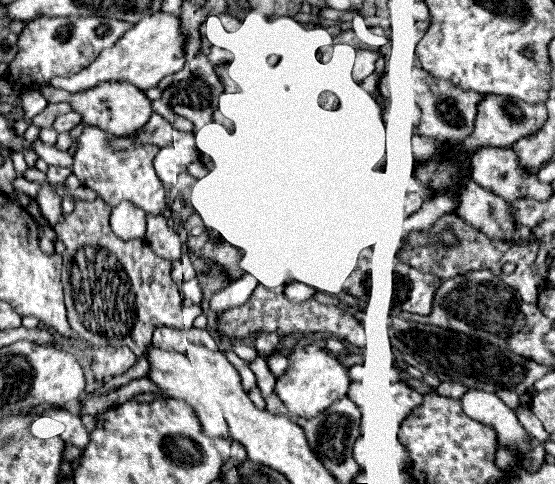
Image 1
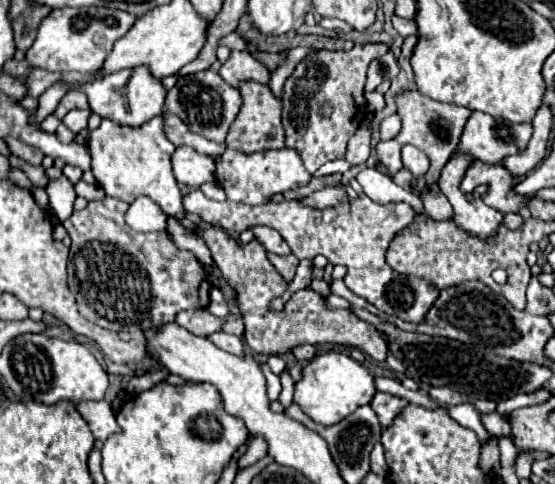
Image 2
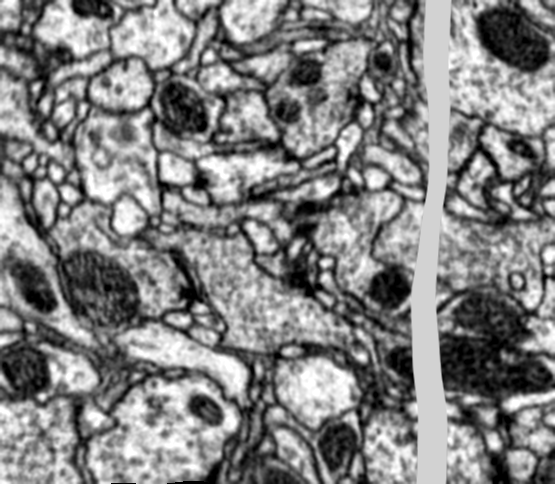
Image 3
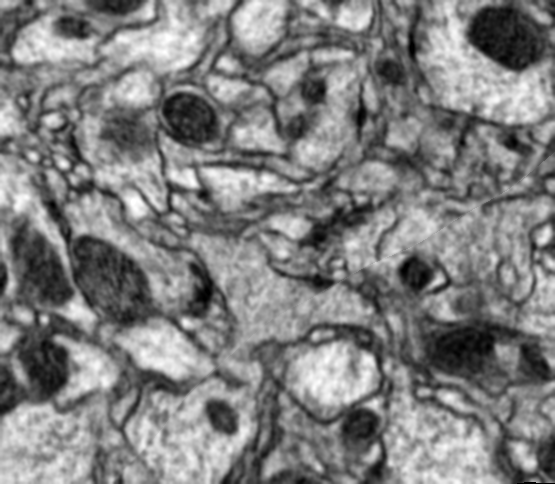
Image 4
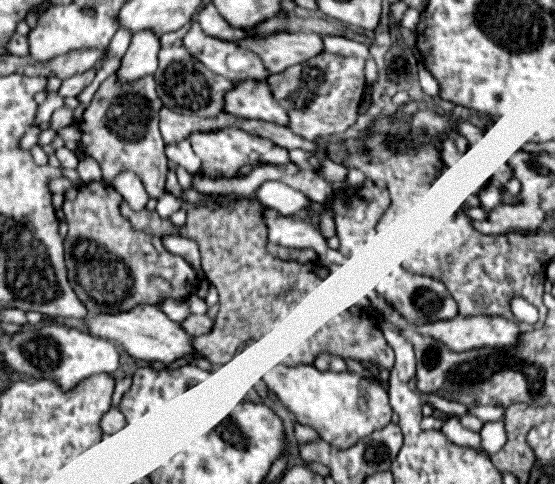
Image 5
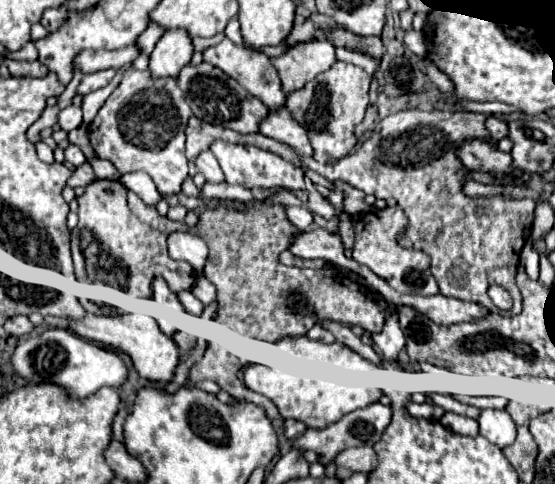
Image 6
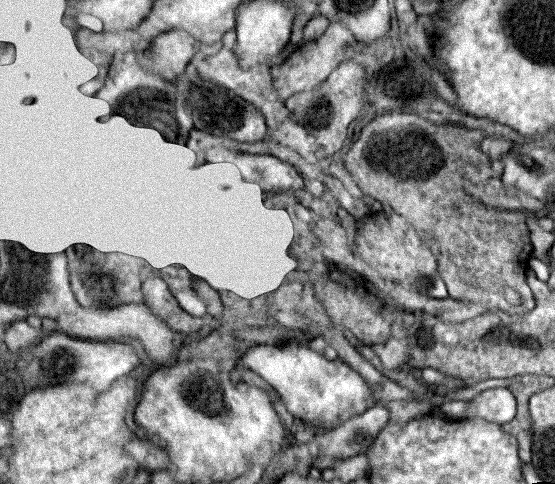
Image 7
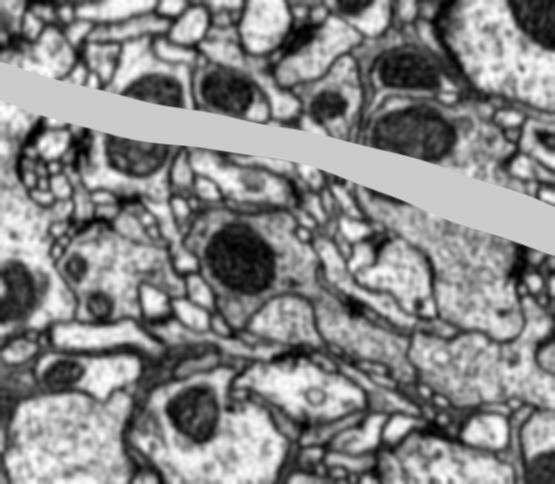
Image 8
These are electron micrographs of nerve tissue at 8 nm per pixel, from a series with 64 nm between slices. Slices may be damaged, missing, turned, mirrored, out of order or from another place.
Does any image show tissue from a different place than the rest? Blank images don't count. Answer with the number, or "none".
none

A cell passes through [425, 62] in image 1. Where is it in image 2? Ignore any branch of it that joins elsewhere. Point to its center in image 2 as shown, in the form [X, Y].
[480, 47]

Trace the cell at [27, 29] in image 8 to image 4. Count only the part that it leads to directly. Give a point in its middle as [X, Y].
[61, 39]

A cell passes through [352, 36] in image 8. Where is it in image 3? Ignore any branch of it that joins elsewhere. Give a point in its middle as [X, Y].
[267, 66]

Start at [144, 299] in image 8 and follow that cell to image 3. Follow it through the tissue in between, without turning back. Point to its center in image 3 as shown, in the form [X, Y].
[182, 320]

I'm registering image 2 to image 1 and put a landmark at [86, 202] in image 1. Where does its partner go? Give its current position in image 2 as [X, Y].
[100, 200]

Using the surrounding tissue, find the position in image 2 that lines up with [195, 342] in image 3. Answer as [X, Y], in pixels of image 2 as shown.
[208, 347]

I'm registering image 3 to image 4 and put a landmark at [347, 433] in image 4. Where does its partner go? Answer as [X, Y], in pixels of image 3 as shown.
[330, 444]

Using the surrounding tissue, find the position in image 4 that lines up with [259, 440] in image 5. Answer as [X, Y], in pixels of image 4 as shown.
[247, 418]

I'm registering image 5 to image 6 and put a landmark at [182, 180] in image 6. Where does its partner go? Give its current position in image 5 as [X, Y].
[163, 174]

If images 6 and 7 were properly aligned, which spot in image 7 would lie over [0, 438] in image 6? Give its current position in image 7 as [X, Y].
[17, 443]

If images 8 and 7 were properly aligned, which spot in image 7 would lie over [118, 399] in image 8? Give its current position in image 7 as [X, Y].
[125, 383]

